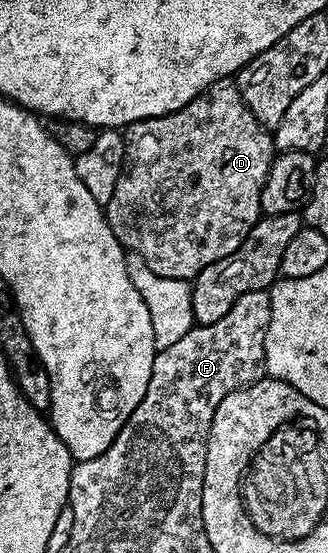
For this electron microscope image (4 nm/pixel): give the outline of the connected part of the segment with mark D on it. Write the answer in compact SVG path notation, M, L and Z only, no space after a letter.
M230 77L218 78L177 112L132 122L125 130L127 158L105 213L124 251L141 256L153 272L166 278L194 280L209 264L237 252L261 217L261 188L277 151L272 135L245 104Z

